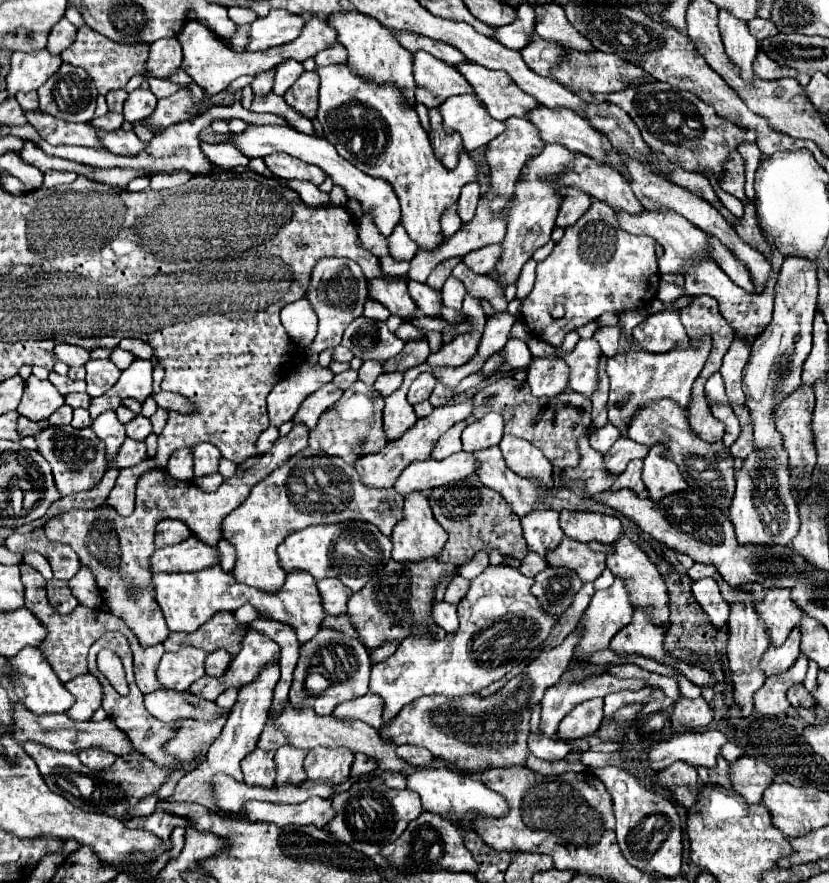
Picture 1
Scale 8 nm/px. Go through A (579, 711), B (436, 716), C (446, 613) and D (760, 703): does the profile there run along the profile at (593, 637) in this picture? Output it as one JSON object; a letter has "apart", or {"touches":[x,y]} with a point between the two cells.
{"A":"apart","B":{"touches":[582,636]},"C":"apart","D":"apart"}

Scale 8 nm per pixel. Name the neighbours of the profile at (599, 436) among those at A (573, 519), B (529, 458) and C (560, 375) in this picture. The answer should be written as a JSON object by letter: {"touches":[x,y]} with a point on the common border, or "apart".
{"A":"apart","B":"apart","C":"apart"}

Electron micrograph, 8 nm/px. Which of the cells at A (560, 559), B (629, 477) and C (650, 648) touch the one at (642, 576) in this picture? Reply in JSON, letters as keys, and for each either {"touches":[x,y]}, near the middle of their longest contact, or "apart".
{"A":{"touches":[606,554]},"B":"apart","C":{"touches":[651,614]}}

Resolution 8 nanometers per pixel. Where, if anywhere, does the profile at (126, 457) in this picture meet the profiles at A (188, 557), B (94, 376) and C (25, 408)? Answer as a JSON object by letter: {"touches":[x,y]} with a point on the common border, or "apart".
{"A":"apart","B":"apart","C":"apart"}

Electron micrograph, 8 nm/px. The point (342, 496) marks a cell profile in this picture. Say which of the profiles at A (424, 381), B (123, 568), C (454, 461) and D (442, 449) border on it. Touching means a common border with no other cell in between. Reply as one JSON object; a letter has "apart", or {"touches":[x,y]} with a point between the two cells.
{"A":"apart","B":{"touches":[255,485]},"C":{"touches":[397,491]},"D":"apart"}

